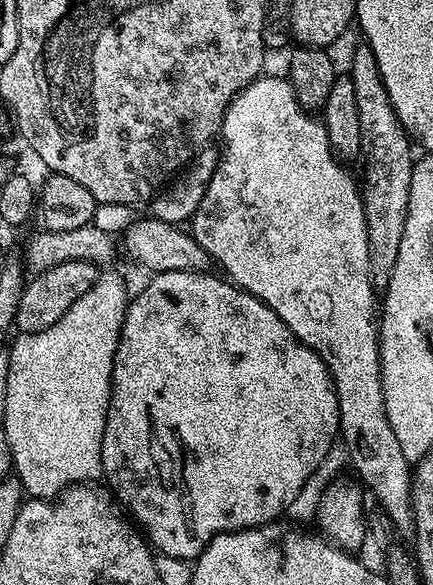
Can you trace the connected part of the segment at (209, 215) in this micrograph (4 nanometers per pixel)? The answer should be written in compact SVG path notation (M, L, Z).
M262 74L248 83L231 101L221 123L219 132L219 158L217 168L203 193L203 201L199 201L197 211L191 220L193 240L208 253L210 260L222 267L230 283L240 287L242 291L251 293L259 301L263 301L291 329L293 336L303 345L317 354L324 361L333 378L333 387L337 390L341 425L340 438L345 438L349 446L349 459L357 470L356 478L363 484L364 490L377 498L377 507L391 519L391 525L398 536L412 536L413 532L413 475L411 460L403 457L403 449L399 445L399 437L395 437L395 429L391 429L391 421L387 421L387 409L383 401L383 385L381 384L381 341L379 338L379 295L373 286L373 276L369 274L369 242L367 241L367 217L363 213L361 188L358 180L345 171L346 164L333 154L327 129L324 122L316 114L310 113L299 105L293 92L293 84L288 78L277 75Z

